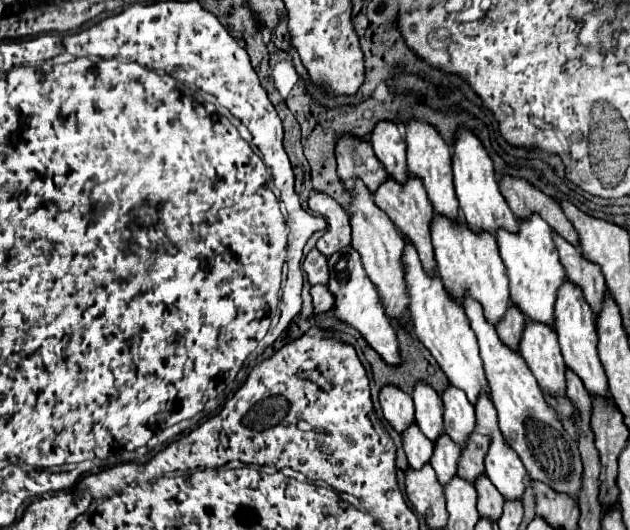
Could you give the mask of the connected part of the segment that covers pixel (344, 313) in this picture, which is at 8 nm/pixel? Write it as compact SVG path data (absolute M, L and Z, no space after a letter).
M347 246L339 252L335 252L329 258L329 272L331 272L329 290L333 290L333 294L335 294L335 316L339 320L355 326L359 330L359 334L369 342L369 346L381 354L381 358L385 358L387 362L397 362L399 350L397 350L393 322L389 318L385 318L385 306L379 298L377 286L369 280L357 250L353 250L353 246Z

